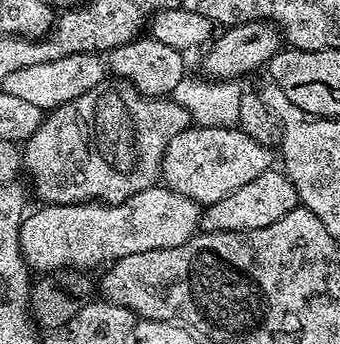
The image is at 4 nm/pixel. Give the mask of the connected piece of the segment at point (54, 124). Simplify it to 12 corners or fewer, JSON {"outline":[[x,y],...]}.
{"outline":[[107,77],[22,148],[44,204],[156,186],[191,114]]}

